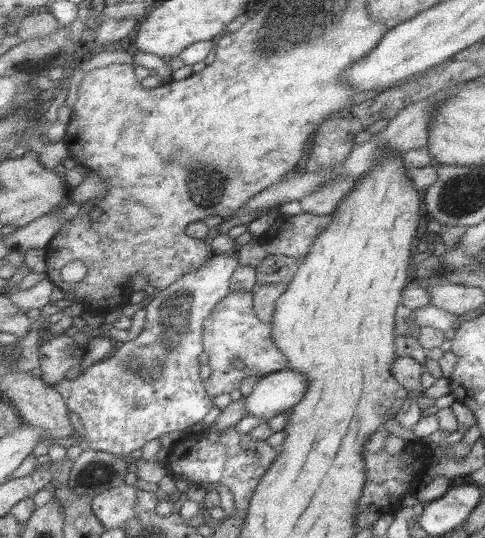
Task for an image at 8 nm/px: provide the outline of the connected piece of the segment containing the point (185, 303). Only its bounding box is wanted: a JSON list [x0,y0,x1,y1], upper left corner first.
[54,252,238,457]

